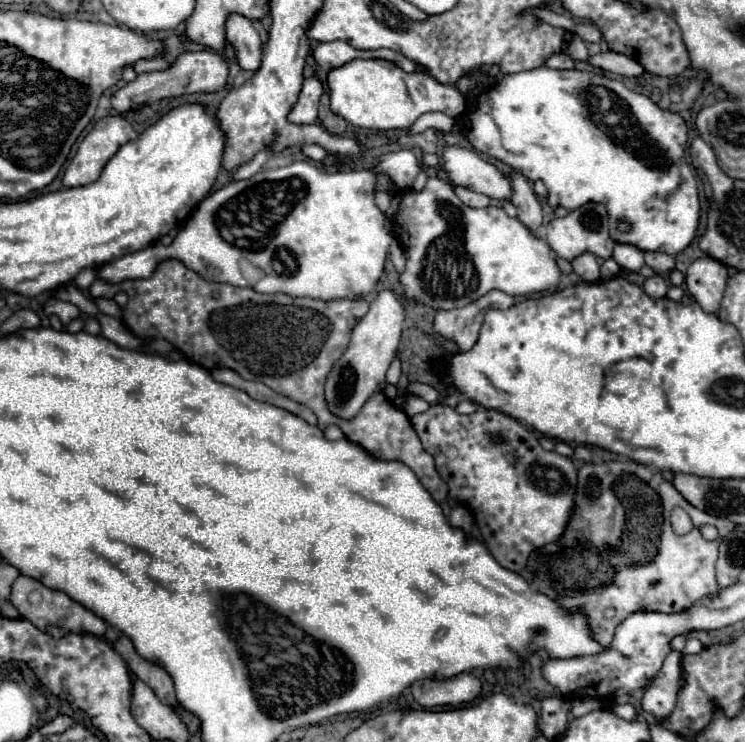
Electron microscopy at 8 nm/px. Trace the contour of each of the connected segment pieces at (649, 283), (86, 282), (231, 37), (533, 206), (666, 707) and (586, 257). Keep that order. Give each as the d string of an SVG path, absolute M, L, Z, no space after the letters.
M653 275L653 277L649 277L647 281L645 281L645 293L649 295L649 297L665 297L665 293L667 293L667 283L663 281L663 277L659 277L659 275Z
M85 269L85 271L79 271L79 275L75 277L75 283L77 283L77 287L81 287L81 289L87 289L93 281L97 279L97 275L95 275L95 269Z
M231 13L225 21L227 41L235 47L237 61L243 69L255 71L261 65L261 39L251 21L243 15Z
M511 171L509 175L511 183L513 183L513 195L511 195L511 203L517 207L517 217L519 221L529 227L531 231L539 231L541 227L541 205L539 199L533 191L533 185L529 183L529 179L521 173L521 171Z
M673 651L667 655L665 665L653 679L653 683L645 689L641 707L645 713L653 715L653 719L663 721L675 709L677 693L679 693L679 657L681 653Z
M583 253L577 259L573 259L571 265L573 265L573 271L579 277L583 277L585 281L597 281L599 279L599 263L597 263L595 255Z

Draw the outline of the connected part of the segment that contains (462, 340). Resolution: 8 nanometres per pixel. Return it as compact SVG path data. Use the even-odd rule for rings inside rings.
M489 291L481 299L457 309L457 311L437 311L433 319L435 331L447 339L453 341L459 351L469 351L479 339L479 329L483 325L483 315L487 309L509 309L513 307L515 299L503 291Z

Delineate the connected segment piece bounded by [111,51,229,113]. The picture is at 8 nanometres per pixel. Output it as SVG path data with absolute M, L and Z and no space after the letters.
M187 51L177 61L173 67L165 71L153 71L153 73L141 73L135 81L127 83L121 87L113 97L111 97L111 107L119 113L125 111L137 111L143 105L155 103L165 97L177 97L177 95L189 95L189 93L199 93L199 91L217 91L225 87L229 75L229 61L225 59L223 53L217 51Z

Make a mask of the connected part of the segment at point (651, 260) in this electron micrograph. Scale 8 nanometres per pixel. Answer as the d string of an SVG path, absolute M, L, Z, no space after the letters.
M645 253L645 263L655 271L655 273L667 273L675 269L675 259L665 253Z

